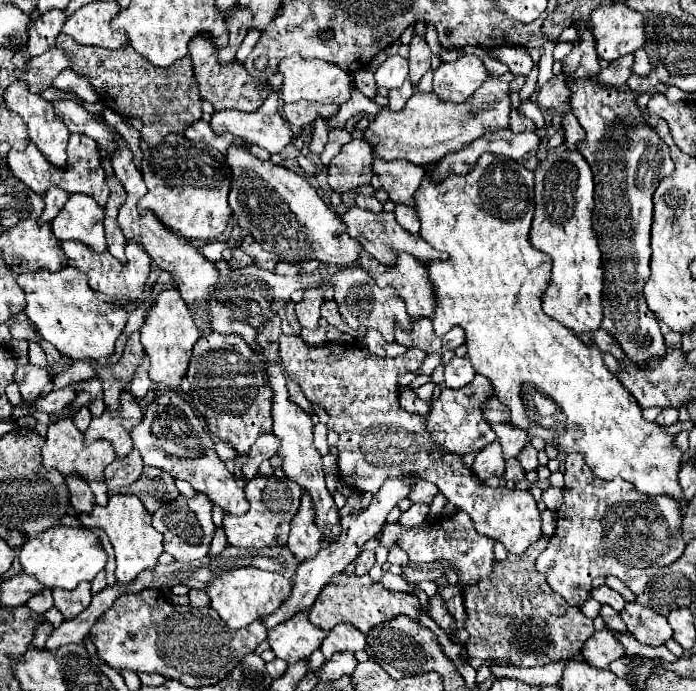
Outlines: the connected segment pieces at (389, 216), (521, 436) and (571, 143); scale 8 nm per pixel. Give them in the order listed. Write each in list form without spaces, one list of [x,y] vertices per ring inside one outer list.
[[[349,207],[343,215],[341,215],[341,221],[347,225],[347,233],[357,239],[361,243],[361,247],[371,253],[379,263],[383,265],[389,265],[393,263],[395,259],[391,259],[393,255],[389,255],[389,249],[395,249],[395,251],[405,251],[409,255],[413,255],[415,259],[419,261],[431,261],[431,259],[447,259],[447,255],[443,251],[437,251],[433,249],[421,235],[413,235],[409,233],[407,229],[403,229],[397,221],[395,221],[395,215],[393,213],[385,213],[385,211],[379,211],[379,213],[371,213],[371,211],[365,211],[361,207]]]
[[[491,423],[491,427],[493,427],[493,431],[497,433],[497,439],[503,445],[503,457],[505,459],[517,457],[521,453],[521,449],[529,443],[527,431],[519,431],[513,425],[507,425],[507,423]]]
[[[573,113],[563,115],[563,129],[565,129],[565,147],[567,149],[575,149],[577,143],[585,137],[585,129],[579,125],[579,121],[573,117]]]

